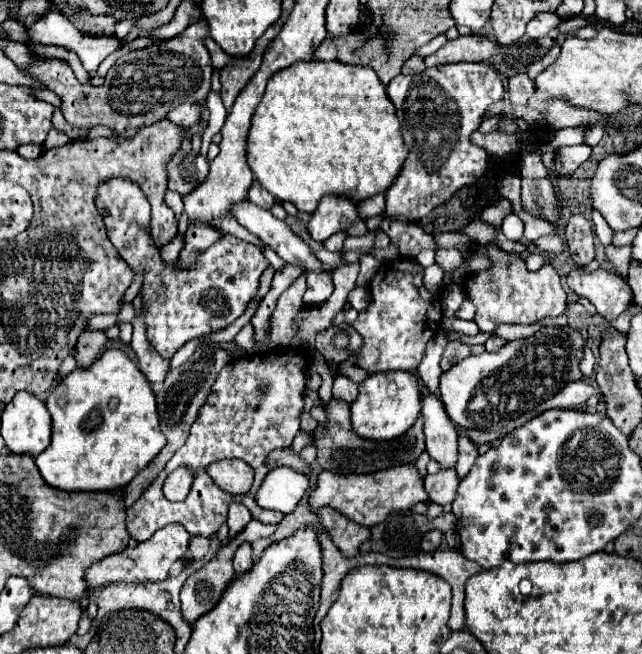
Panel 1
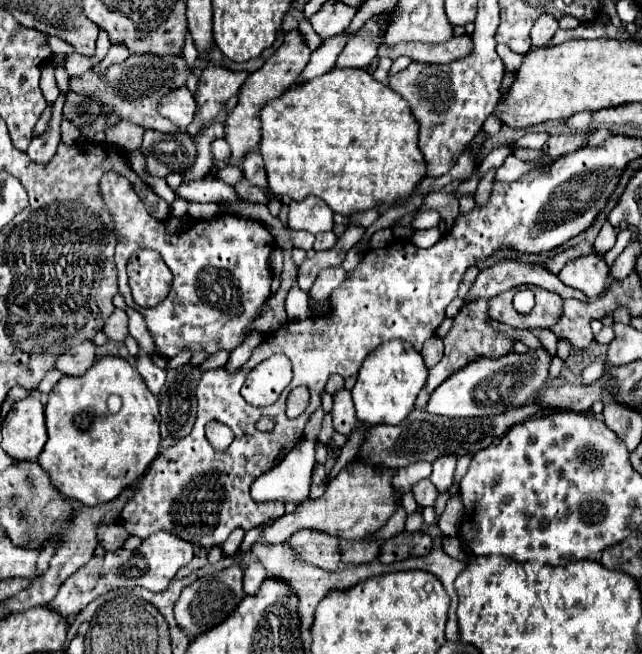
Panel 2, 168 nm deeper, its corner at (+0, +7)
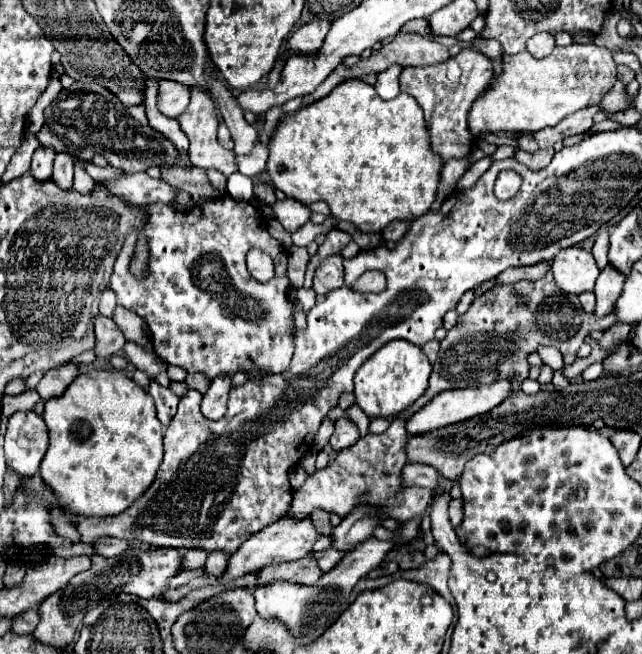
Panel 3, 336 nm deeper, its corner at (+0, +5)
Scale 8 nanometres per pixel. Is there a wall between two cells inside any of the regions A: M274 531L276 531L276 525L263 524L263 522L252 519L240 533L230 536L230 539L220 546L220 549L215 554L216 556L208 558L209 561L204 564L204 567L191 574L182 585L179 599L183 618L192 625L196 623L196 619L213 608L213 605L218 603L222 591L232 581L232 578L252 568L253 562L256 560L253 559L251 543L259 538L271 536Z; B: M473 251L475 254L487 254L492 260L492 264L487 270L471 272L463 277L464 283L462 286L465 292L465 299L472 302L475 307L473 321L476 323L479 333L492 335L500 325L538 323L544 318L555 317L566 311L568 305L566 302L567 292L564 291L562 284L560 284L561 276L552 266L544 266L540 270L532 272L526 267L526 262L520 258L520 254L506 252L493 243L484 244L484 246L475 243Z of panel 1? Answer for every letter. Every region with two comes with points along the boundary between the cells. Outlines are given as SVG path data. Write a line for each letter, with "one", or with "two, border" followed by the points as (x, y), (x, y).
A: two, border (250, 543), (244, 541), (232, 554), (232, 568), (235, 574)
B: one

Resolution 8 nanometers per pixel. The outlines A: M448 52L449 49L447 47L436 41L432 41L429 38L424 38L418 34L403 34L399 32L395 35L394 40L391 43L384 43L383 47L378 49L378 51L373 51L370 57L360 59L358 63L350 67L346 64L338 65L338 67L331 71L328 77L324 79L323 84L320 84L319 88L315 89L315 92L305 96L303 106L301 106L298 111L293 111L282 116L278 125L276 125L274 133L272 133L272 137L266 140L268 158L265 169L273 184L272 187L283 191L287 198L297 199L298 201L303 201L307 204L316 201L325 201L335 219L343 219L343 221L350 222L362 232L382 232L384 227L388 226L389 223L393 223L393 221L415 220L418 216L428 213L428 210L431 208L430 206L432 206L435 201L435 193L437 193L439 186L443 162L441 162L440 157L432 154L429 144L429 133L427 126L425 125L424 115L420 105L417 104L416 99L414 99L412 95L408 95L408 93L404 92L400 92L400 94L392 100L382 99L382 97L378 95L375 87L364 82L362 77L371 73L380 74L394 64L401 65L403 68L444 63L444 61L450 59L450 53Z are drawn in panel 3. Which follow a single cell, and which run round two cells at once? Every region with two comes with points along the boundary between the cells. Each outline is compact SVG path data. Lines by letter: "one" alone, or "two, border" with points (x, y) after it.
A: two, border (361, 79), (350, 78), (342, 80), (326, 94), (303, 106)

